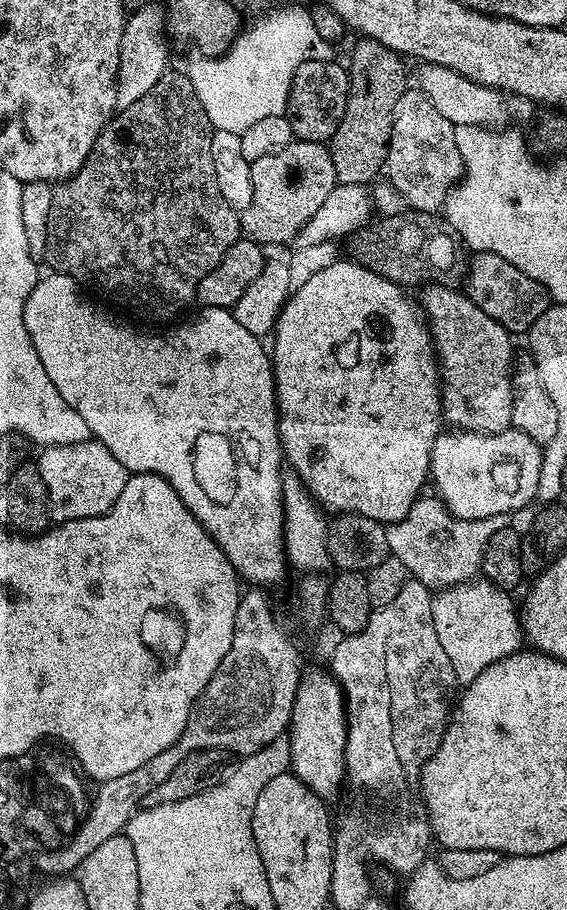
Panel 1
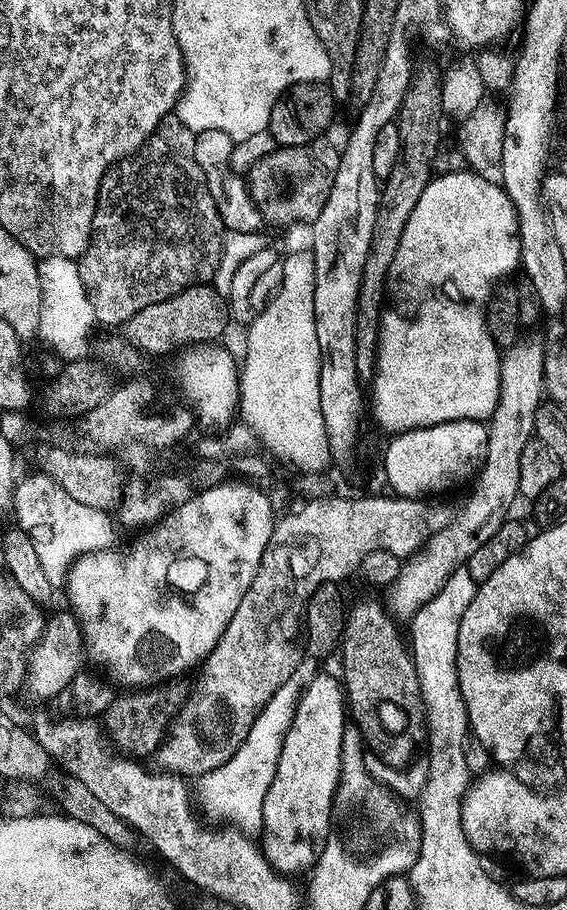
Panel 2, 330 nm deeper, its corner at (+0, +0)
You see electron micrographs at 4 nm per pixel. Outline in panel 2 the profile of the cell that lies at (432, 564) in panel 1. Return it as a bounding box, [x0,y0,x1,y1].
[410,566,478,692]

